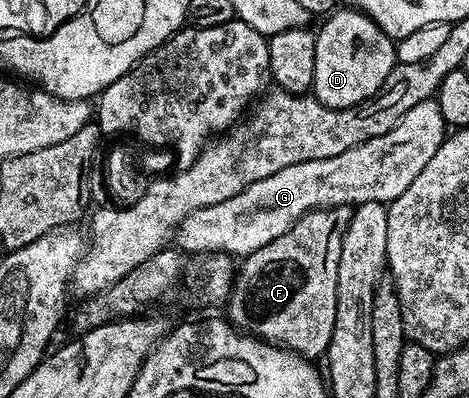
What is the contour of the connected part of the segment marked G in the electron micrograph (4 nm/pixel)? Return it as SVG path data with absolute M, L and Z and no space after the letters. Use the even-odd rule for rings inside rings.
M434 98L425 99L407 111L400 121L381 137L373 137L355 145L347 149L347 153L339 153L339 157L323 157L319 161L303 161L299 165L287 165L287 169L279 173L271 173L271 177L263 181L255 181L255 185L243 189L243 193L227 201L219 201L219 205L211 205L191 213L177 226L176 246L186 253L223 251L227 255L244 257L263 249L263 245L275 241L275 237L283 237L283 233L287 233L287 229L291 229L295 221L303 218L308 211L318 211L328 207L352 209L358 203L388 205L410 188L411 182L419 177L422 170L427 167L427 163L435 157L435 152L444 141L448 129L437 101Z

